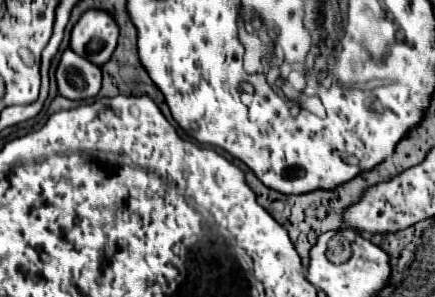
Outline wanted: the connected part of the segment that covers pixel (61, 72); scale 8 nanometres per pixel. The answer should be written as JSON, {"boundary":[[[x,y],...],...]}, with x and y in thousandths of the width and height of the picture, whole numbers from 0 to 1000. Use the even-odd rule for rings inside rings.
{"boundary":[[[149,168],[140,209],[126,242],[136,316],[163,337],[191,337],[223,323],[232,303],[232,222],[218,222],[200,195],[168,182],[168,168]]]}

